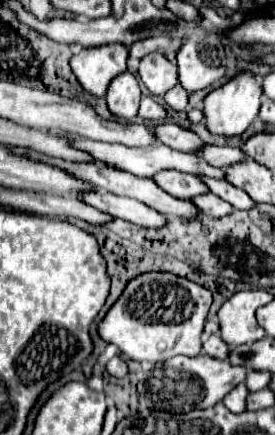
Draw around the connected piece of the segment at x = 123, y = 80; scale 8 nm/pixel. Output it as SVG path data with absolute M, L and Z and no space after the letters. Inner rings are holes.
M122 72L120 76L116 76L108 86L106 100L112 114L132 120L138 114L140 104L140 86L136 76L130 72Z

